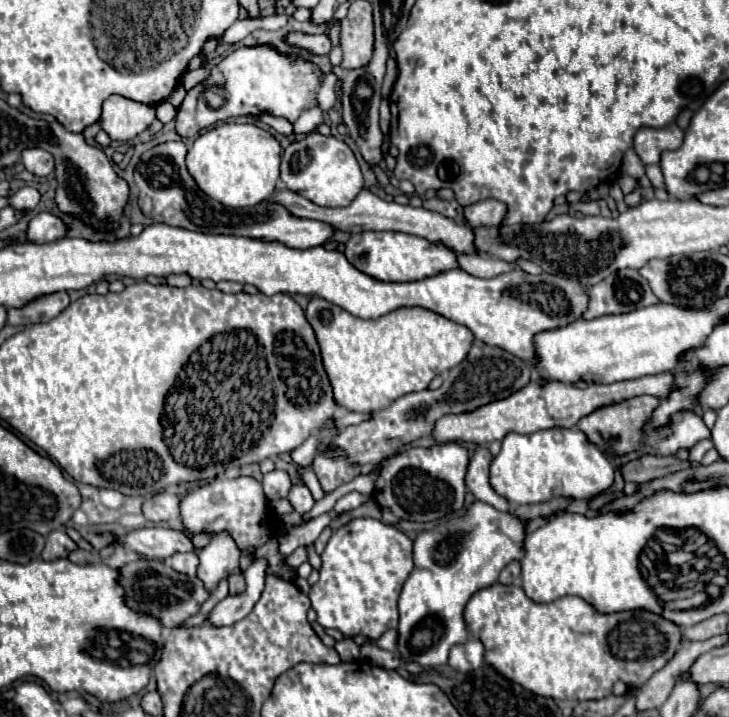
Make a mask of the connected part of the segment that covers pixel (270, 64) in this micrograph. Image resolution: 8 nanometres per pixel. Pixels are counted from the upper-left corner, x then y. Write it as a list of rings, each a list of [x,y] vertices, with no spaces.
[[[239,47],[209,71],[209,77],[187,91],[185,101],[177,109],[175,129],[181,137],[197,137],[213,123],[239,117],[257,115],[261,111],[289,119],[291,123],[305,111],[317,105],[317,91],[323,75],[313,63],[295,61],[275,53],[271,47]]]

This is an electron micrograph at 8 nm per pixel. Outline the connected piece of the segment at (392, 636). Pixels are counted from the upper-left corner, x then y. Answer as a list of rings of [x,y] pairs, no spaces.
[[[390,629],[389,631],[385,632],[376,642],[373,644],[389,651],[396,651],[397,650],[397,637],[398,632],[396,629]]]

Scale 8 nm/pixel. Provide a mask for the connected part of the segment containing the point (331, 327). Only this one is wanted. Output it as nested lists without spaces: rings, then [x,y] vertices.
[[[313,297],[305,309],[305,315],[317,335],[323,355],[323,365],[333,385],[335,401],[339,403],[339,407],[359,413],[385,409],[397,397],[403,397],[413,391],[423,391],[425,387],[429,387],[435,375],[459,365],[467,357],[473,343],[473,333],[467,327],[457,325],[423,307],[401,307],[379,319],[365,321],[321,297]]]

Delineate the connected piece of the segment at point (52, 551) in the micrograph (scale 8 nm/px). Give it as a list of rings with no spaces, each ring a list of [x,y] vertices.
[[[51,531],[47,535],[47,543],[45,543],[41,557],[45,561],[53,561],[59,557],[67,557],[69,551],[73,551],[73,549],[75,549],[75,543],[69,539],[69,535],[65,531]]]

